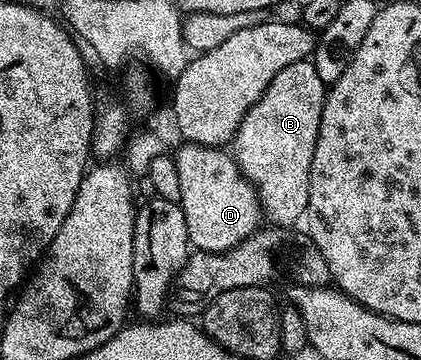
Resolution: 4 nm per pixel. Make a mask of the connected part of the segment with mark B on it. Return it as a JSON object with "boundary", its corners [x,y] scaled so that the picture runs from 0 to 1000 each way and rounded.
{"boundary":[[[741,164],[713,167],[644,217],[644,239],[587,306],[563,375],[549,392],[549,431],[620,550],[627,608],[648,628],[696,628],[722,603],[734,558],[739,439],[758,372],[777,236],[748,206]]]}

